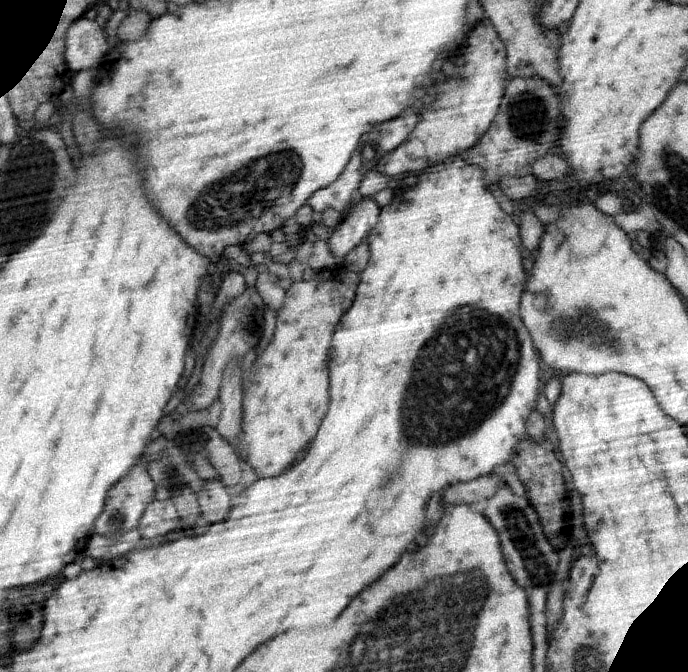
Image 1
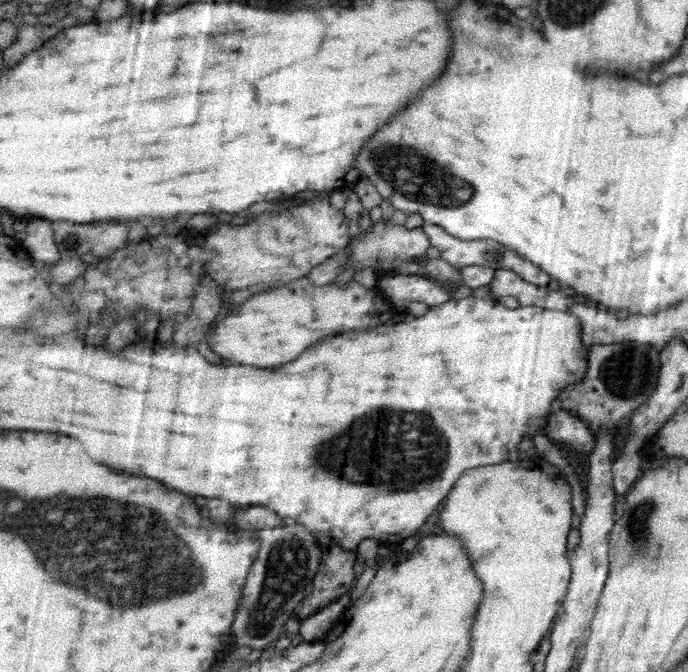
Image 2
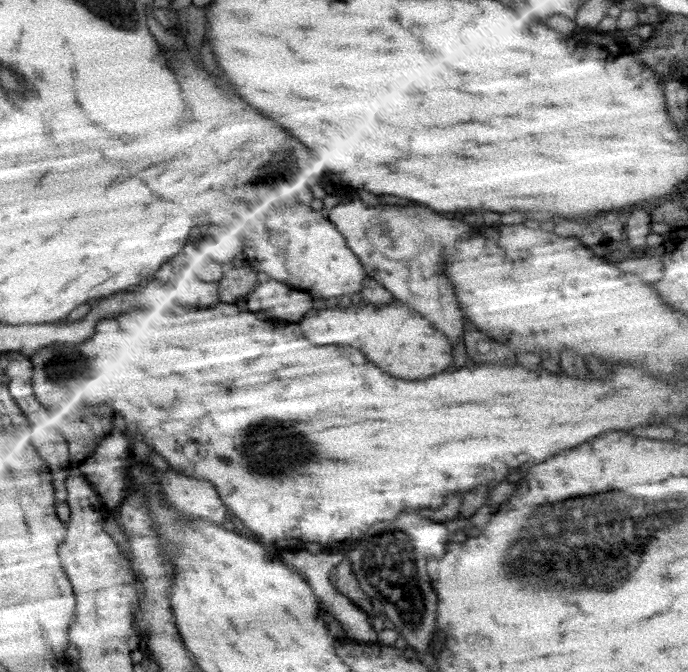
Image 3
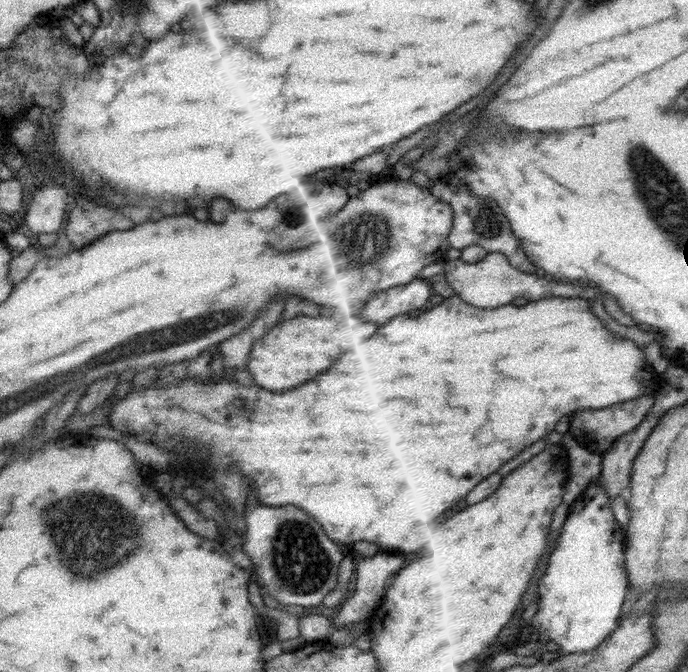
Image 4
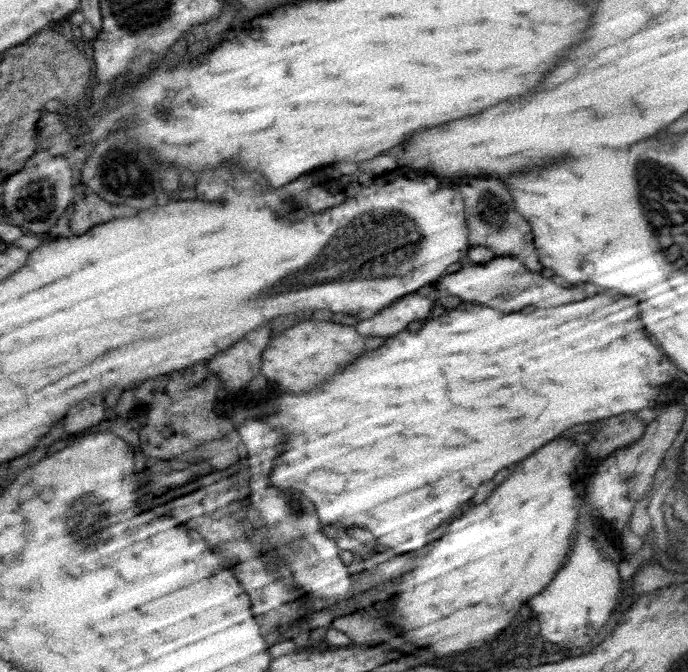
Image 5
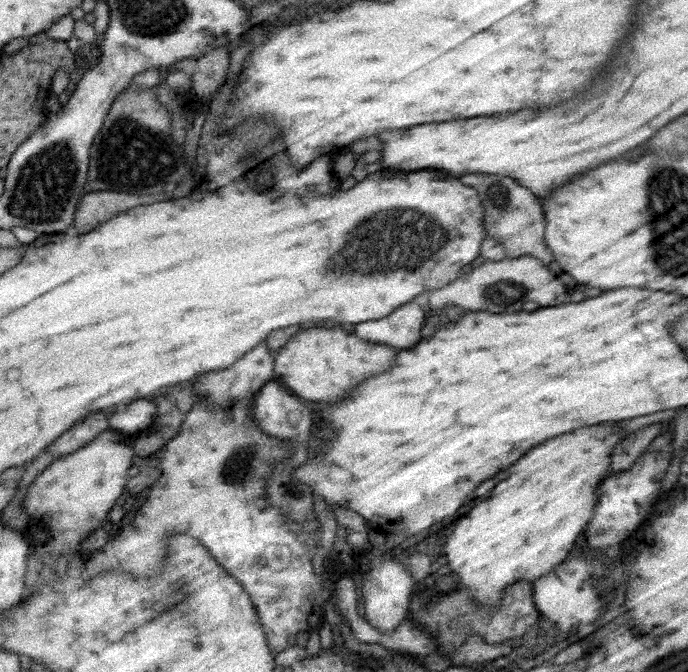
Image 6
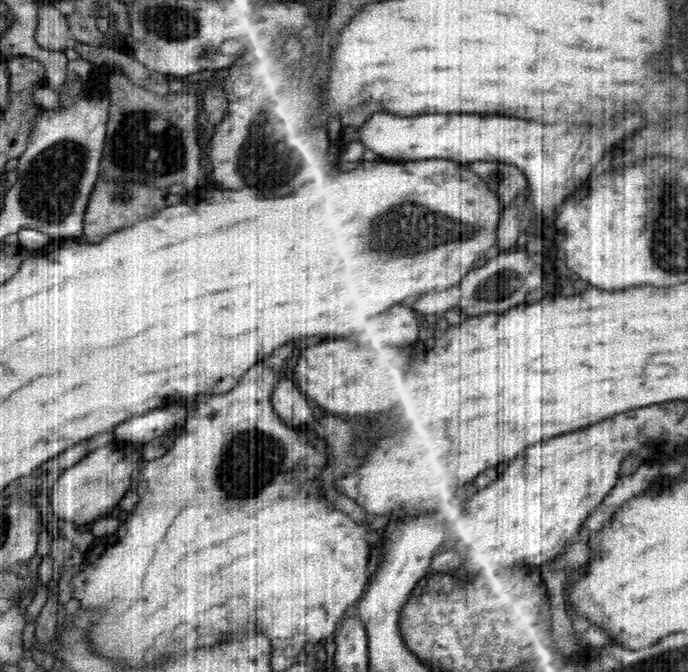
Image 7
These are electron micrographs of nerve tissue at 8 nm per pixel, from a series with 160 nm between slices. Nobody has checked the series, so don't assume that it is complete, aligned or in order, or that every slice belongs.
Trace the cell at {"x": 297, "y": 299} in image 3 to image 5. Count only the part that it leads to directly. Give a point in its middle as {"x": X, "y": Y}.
{"x": 395, "y": 319}

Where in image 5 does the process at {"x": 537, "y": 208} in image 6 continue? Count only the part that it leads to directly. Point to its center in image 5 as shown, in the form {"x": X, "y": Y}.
{"x": 491, "y": 214}

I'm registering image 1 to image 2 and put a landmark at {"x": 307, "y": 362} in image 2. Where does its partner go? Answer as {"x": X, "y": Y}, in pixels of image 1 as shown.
{"x": 346, "y": 381}

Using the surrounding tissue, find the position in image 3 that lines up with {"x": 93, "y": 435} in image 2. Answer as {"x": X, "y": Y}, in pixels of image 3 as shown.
{"x": 589, "y": 439}

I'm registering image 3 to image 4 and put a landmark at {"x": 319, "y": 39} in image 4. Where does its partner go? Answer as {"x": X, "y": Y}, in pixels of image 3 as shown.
{"x": 371, "y": 41}

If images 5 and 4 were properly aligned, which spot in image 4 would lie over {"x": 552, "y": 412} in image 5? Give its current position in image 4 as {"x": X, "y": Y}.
{"x": 550, "y": 406}

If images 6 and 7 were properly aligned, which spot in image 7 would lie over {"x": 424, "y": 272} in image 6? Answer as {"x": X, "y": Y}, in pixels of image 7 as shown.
{"x": 421, "y": 266}

